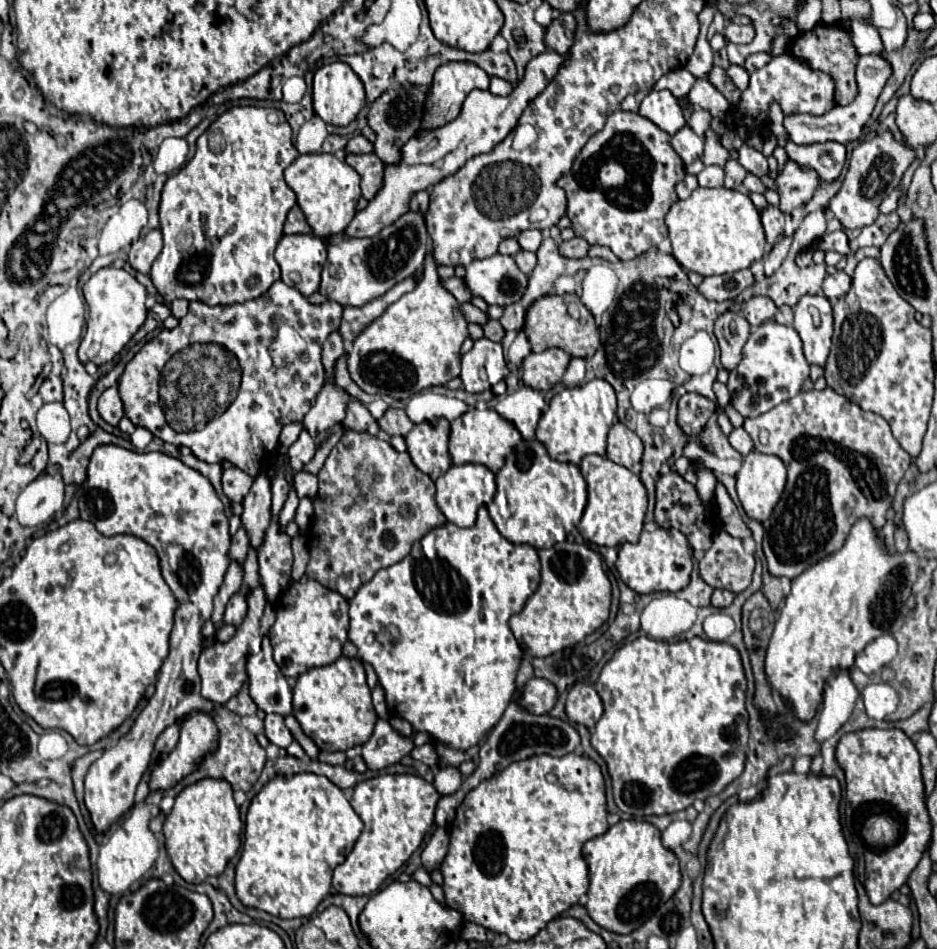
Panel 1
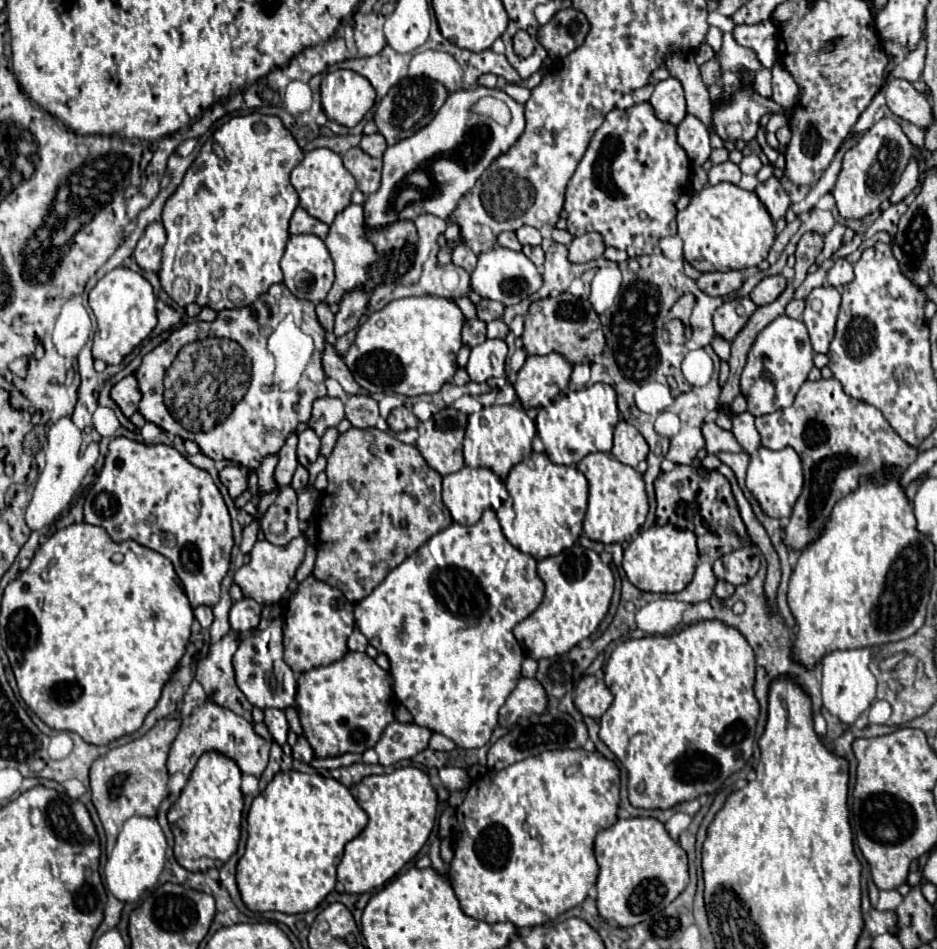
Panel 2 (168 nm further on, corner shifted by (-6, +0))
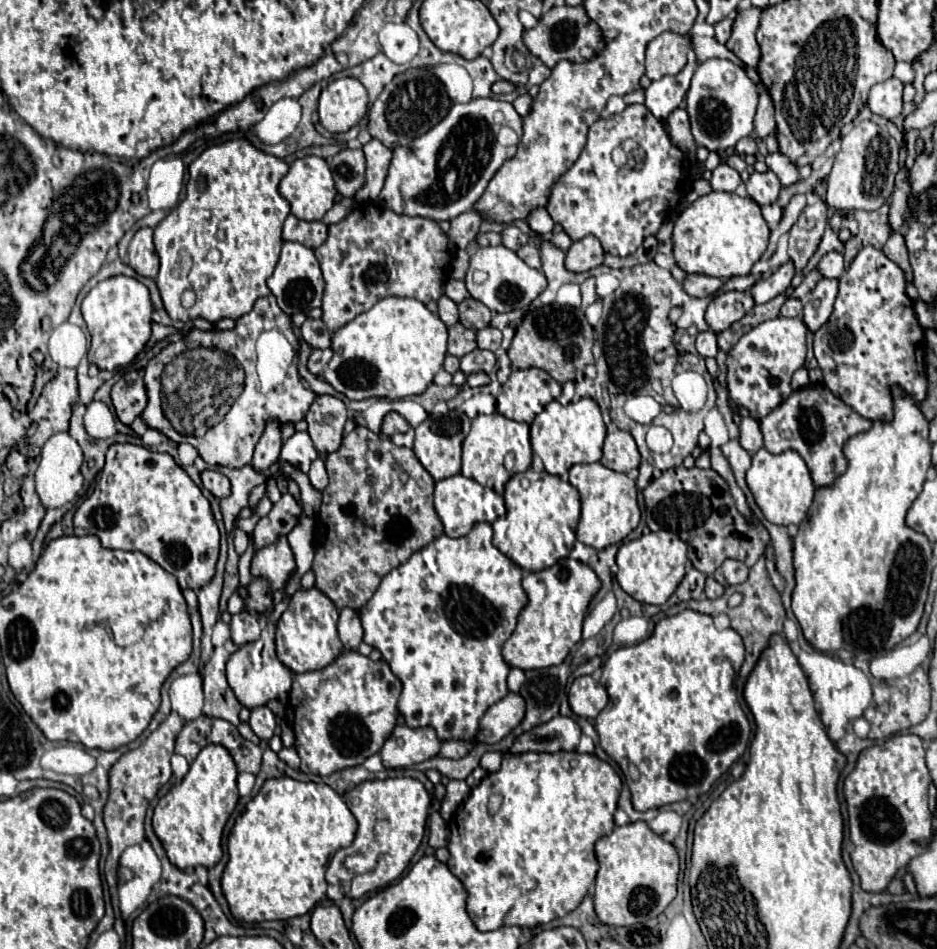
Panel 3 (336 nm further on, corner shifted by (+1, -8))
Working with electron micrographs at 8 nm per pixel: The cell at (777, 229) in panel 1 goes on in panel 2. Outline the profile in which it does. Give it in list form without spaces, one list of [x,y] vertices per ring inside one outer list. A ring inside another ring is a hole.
[[[771,176],[765,184],[759,184],[755,192],[757,192],[759,200],[765,204],[765,208],[769,210],[773,222],[785,218],[785,212],[791,206],[791,200],[789,200],[785,188],[779,184],[777,178]]]

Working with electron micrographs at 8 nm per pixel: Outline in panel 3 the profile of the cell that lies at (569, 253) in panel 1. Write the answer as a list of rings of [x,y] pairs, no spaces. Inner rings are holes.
[[[586,236],[572,244],[566,252],[566,268],[570,272],[586,272],[600,266],[604,260],[602,244],[596,236]]]

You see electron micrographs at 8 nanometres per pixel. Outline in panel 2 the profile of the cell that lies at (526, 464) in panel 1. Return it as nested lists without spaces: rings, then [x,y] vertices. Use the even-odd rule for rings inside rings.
[[[531,452],[511,468],[505,486],[509,497],[496,515],[505,538],[515,548],[539,560],[573,546],[581,534],[589,496],[587,478],[575,466],[559,466],[545,452]]]

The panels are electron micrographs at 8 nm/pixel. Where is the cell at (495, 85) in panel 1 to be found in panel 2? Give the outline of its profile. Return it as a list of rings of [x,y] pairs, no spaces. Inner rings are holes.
[[[501,82],[501,86],[499,86],[503,92],[507,92],[513,100],[517,100],[517,102],[521,102],[521,104],[525,104],[527,100],[529,100],[529,90],[523,86],[523,84],[509,84],[509,82]]]

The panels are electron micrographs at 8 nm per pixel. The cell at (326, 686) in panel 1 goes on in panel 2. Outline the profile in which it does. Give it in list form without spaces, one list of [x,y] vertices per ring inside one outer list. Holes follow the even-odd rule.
[[[349,652],[341,660],[303,672],[297,682],[297,712],[307,742],[319,758],[345,752],[363,754],[373,748],[393,716],[391,678],[373,658],[363,652]]]

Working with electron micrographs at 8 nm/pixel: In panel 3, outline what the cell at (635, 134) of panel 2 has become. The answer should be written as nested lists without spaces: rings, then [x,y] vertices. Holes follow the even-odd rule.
[[[632,104],[620,114],[596,120],[588,128],[582,154],[554,184],[546,210],[574,242],[592,234],[602,242],[604,252],[630,256],[646,236],[660,230],[670,206],[680,200],[688,174],[690,160],[672,144],[664,124],[644,104]],[[628,138],[638,142],[646,152],[642,168],[626,170],[612,162],[612,150]]]

